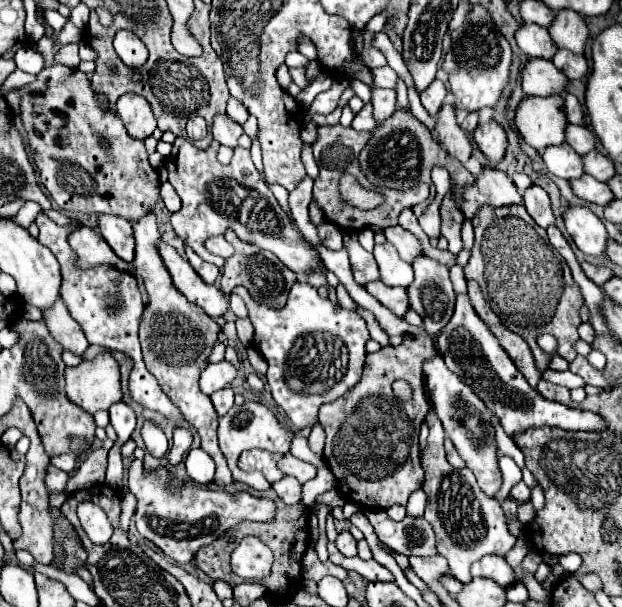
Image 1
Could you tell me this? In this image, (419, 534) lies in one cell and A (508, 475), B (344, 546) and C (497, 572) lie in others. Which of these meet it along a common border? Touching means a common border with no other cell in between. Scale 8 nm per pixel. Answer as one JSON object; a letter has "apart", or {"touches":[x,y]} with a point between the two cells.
{"A":"apart","B":"apart","C":"apart"}

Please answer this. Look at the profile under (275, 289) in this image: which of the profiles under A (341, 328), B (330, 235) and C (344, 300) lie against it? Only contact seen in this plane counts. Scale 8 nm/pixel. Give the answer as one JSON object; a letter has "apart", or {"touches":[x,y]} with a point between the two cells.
{"A":{"touches":[264,303]},"B":"apart","C":"apart"}

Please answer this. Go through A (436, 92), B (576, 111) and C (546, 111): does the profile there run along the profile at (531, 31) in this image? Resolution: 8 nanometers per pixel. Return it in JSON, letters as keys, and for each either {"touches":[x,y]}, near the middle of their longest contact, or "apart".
{"A":"apart","B":"apart","C":"apart"}

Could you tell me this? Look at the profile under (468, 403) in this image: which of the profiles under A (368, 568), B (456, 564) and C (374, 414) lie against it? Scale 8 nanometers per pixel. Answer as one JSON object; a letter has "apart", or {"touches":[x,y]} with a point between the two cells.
{"A":"apart","B":{"touches":[477,483]},"C":{"touches":[424,382]}}

